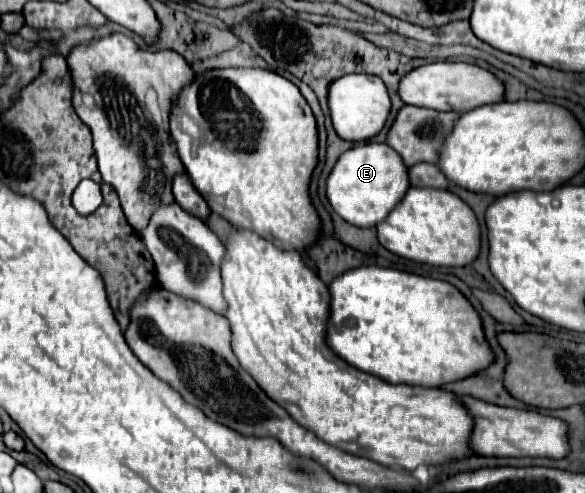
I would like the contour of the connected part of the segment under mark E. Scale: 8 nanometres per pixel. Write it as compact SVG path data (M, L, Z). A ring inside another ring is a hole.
M365 142L339 156L335 168L331 170L331 174L327 178L327 198L333 206L333 210L349 224L359 226L359 228L373 228L373 226L381 224L381 220L385 220L385 216L399 204L399 200L409 190L409 176L405 176L405 172L407 172L407 166L401 162L401 156L393 148L389 148L387 144Z

